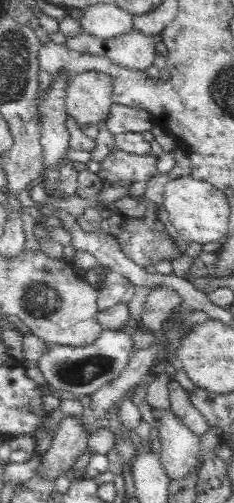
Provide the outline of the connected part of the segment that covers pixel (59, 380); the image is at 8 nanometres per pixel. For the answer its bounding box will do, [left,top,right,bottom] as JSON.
[36,329,134,396]

